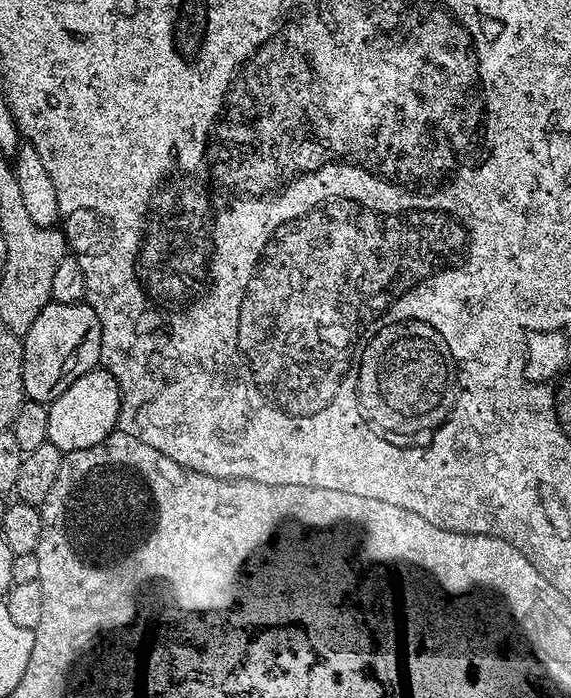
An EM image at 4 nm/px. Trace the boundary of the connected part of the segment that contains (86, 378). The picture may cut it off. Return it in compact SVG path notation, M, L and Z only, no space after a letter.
M97 366L82 374L82 378L70 382L64 393L48 405L47 443L58 446L58 450L63 453L86 450L110 435L117 427L119 419L118 382L104 367Z

